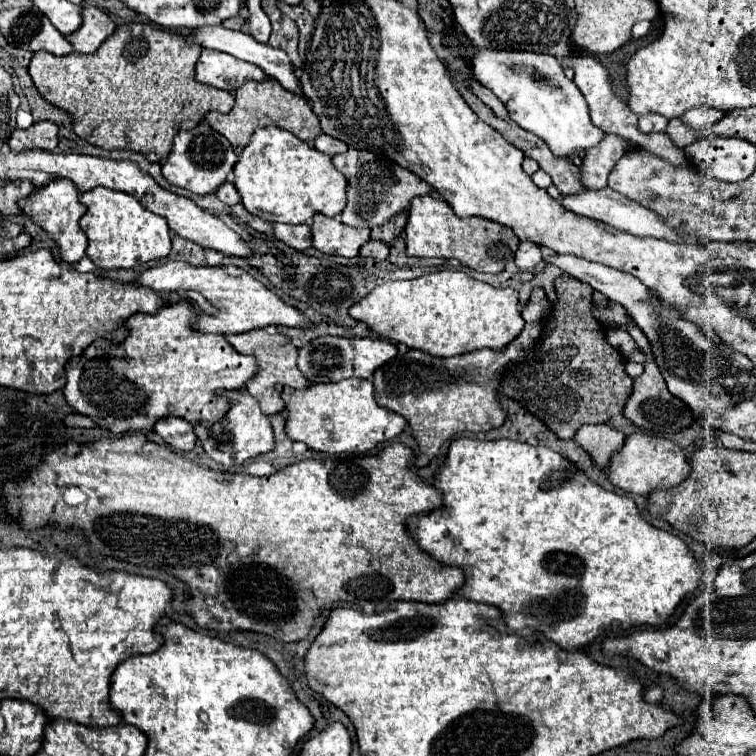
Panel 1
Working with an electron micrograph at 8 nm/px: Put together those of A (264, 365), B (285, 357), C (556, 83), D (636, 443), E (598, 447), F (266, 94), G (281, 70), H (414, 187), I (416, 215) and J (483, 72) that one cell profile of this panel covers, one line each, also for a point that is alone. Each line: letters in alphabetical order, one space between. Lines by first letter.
A B
C J
D
E
F
G
H
I

